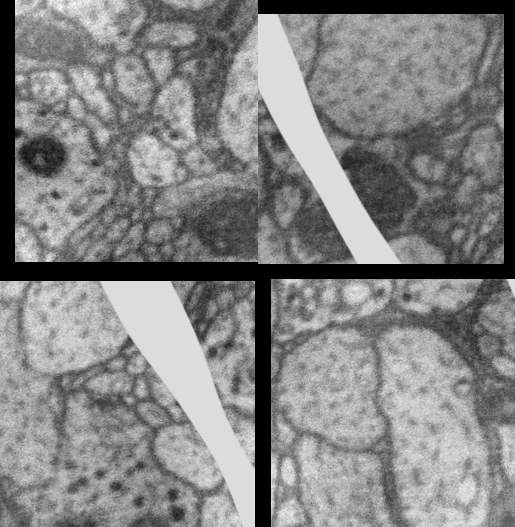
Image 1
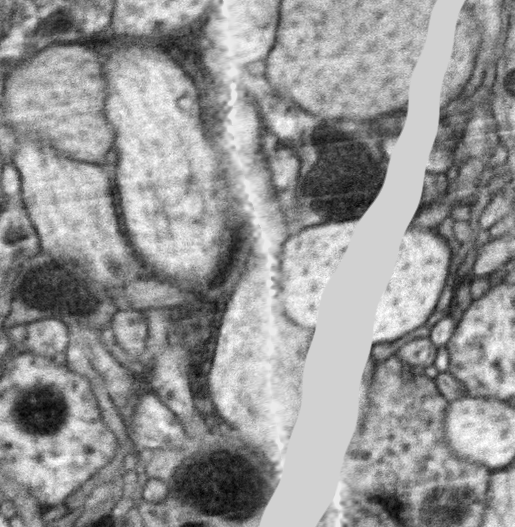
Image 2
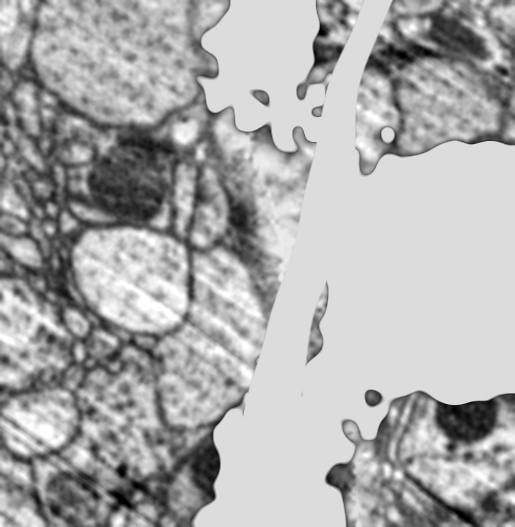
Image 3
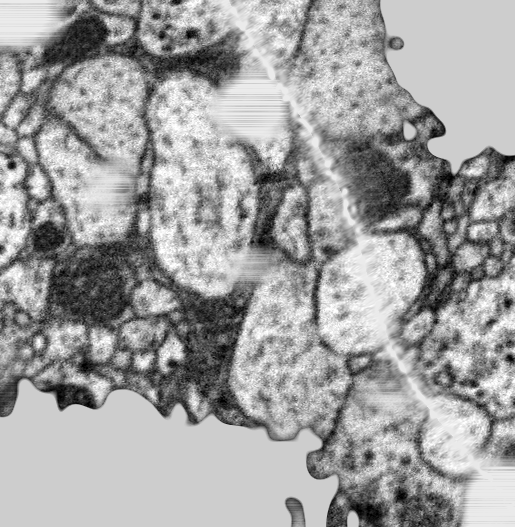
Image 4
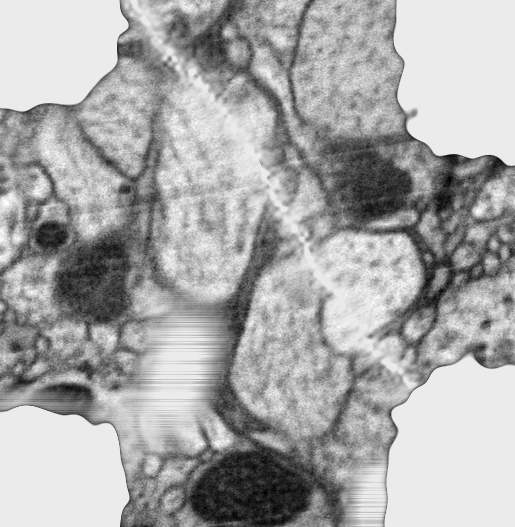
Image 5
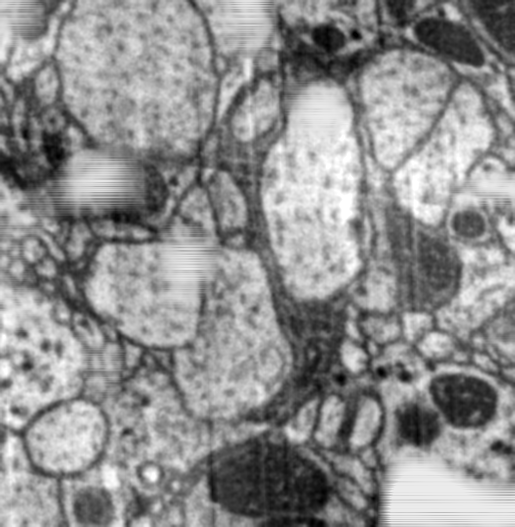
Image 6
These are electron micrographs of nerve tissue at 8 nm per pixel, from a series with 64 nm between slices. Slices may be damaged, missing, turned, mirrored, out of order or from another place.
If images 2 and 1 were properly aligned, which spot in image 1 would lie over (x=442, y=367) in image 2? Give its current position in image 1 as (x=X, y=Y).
(x=141, y=396)

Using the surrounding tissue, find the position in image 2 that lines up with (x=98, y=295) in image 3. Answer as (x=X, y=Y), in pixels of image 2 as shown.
(x=423, y=303)

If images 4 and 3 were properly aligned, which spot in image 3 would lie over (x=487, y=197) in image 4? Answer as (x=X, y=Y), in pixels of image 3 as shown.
(x=9, y=194)

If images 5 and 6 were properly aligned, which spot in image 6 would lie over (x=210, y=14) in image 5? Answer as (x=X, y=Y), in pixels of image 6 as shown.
(x=297, y=23)

